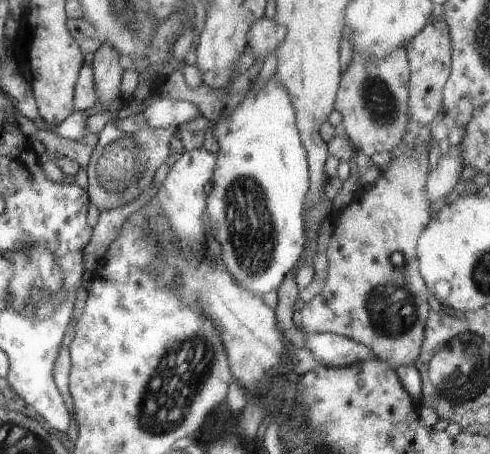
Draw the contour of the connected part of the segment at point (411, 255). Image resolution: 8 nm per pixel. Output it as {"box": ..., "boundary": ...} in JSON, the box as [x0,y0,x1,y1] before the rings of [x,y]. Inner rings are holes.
{"box":[300,144,431,368],"boundary":[[[426,144],[418,150],[406,150],[406,154],[398,156],[390,166],[381,170],[372,188],[362,192],[362,198],[354,195],[354,202],[344,208],[327,248],[327,276],[322,293],[303,303],[300,310],[304,334],[334,333],[350,338],[356,344],[368,346],[374,357],[394,368],[410,366],[420,356],[431,308],[428,306],[428,288],[418,270],[416,244],[431,218],[431,201],[426,194],[430,148]]]}

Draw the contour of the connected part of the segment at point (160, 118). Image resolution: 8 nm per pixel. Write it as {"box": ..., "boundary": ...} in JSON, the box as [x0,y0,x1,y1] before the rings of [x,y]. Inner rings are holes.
{"box":[141,97,201,129],"boundary":[[[156,97],[155,101],[141,115],[149,127],[163,129],[192,122],[201,115],[201,112],[198,106],[188,100],[172,101]]]}

